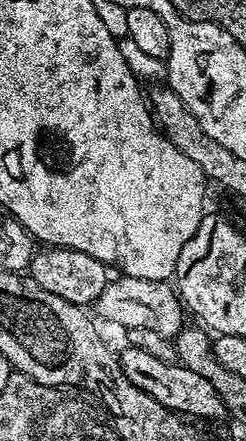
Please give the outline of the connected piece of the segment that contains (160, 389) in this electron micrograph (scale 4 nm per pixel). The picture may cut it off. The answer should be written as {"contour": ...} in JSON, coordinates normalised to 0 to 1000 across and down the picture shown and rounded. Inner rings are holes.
{"contour":[[[516,785],[508,794],[480,805],[480,825],[496,832],[504,855],[520,855],[520,864],[537,864],[553,882],[585,882],[602,900],[650,909],[650,918],[667,918],[711,941],[768,946],[776,952],[923,948],[927,934],[894,891],[878,891],[878,882],[862,882],[862,871],[813,855],[813,846],[780,846],[780,837],[720,819],[650,819],[642,810],[618,810],[618,800],[585,800],[577,791]]]}

